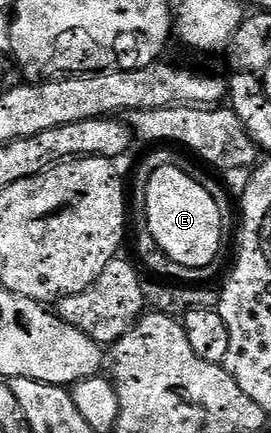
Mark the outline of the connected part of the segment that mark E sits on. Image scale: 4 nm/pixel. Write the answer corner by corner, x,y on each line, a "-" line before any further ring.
162,163
153,168
150,181
147,182
146,202
143,216
149,225
147,231
153,236
161,248
161,252
169,260
179,266
207,267
214,263
221,252
221,219
219,206
215,206
215,198
195,182
183,170

